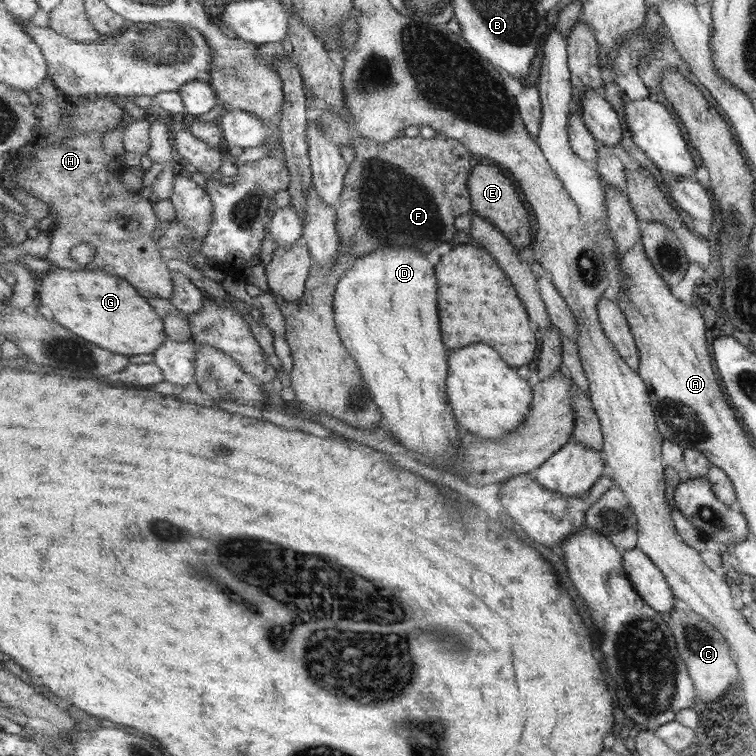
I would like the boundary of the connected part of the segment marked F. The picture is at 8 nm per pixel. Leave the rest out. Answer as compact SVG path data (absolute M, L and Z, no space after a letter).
M436 133L427 140L423 136L395 138L391 142L379 144L375 140L363 138L355 142L354 161L344 182L341 204L336 211L339 240L345 243L354 258L371 254L387 246L399 248L421 248L431 252L441 242L451 242L457 228L455 218L469 214L473 210L472 198L468 188L474 170L471 164L473 154L458 139Z

